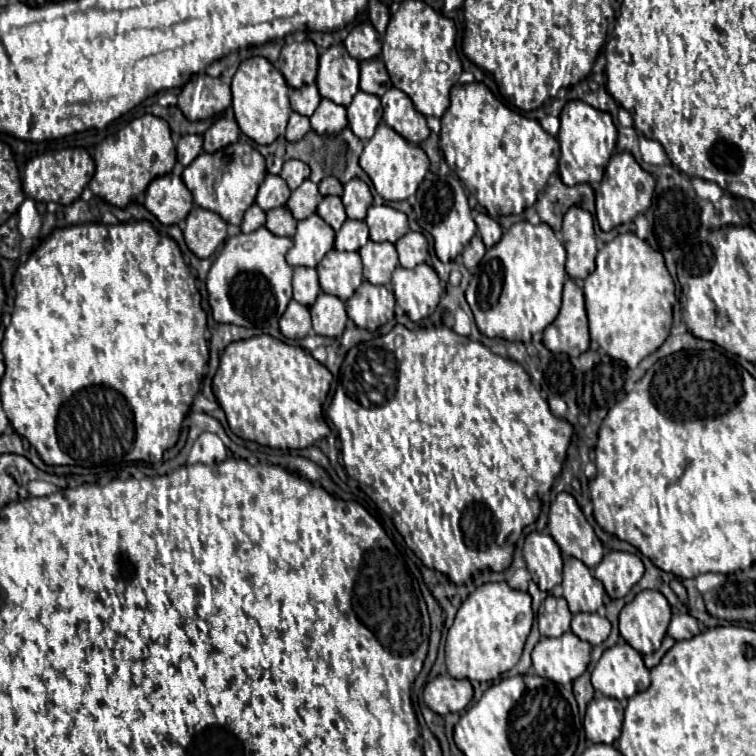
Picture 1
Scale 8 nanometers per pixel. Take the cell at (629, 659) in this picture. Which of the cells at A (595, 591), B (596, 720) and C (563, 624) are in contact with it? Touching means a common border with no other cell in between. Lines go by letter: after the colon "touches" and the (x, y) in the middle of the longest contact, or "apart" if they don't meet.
A: apart
B: touches (610, 696)
C: apart

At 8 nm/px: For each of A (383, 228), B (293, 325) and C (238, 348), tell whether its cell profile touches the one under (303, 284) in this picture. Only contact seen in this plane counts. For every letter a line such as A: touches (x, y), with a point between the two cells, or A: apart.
A: apart
B: touches (300, 302)
C: apart

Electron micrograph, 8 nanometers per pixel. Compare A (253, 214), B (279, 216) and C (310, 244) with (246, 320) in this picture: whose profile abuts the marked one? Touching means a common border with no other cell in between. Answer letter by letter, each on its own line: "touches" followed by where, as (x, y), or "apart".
A: touches (250, 231)
B: touches (277, 234)
C: touches (287, 253)

